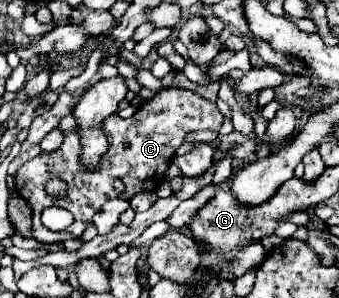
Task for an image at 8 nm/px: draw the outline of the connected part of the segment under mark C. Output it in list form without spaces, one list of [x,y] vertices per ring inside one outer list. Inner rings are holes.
[[[162,89],[156,93],[154,99],[144,101],[138,111],[122,119],[116,113],[108,117],[102,123],[104,135],[108,139],[108,151],[102,155],[100,165],[96,169],[88,169],[80,165],[82,157],[82,145],[80,145],[80,133],[70,131],[64,137],[64,143],[50,153],[40,153],[38,157],[26,161],[18,173],[16,173],[16,191],[20,197],[30,201],[30,207],[34,211],[34,235],[40,243],[62,243],[66,239],[80,239],[84,229],[92,223],[94,215],[98,209],[114,199],[114,197],[124,197],[130,201],[138,193],[146,191],[156,191],[160,181],[166,177],[166,171],[170,167],[172,157],[176,155],[176,149],[184,143],[186,135],[192,131],[214,131],[218,133],[224,123],[224,117],[216,103],[210,103],[202,99],[194,91],[186,89]],[[52,179],[60,179],[66,183],[68,193],[64,197],[52,197],[46,193],[46,183]],[[114,179],[124,179],[126,183],[126,193],[118,195],[112,187]],[[46,207],[64,207],[74,215],[74,223],[64,229],[64,231],[50,231],[40,223],[40,215]]]

